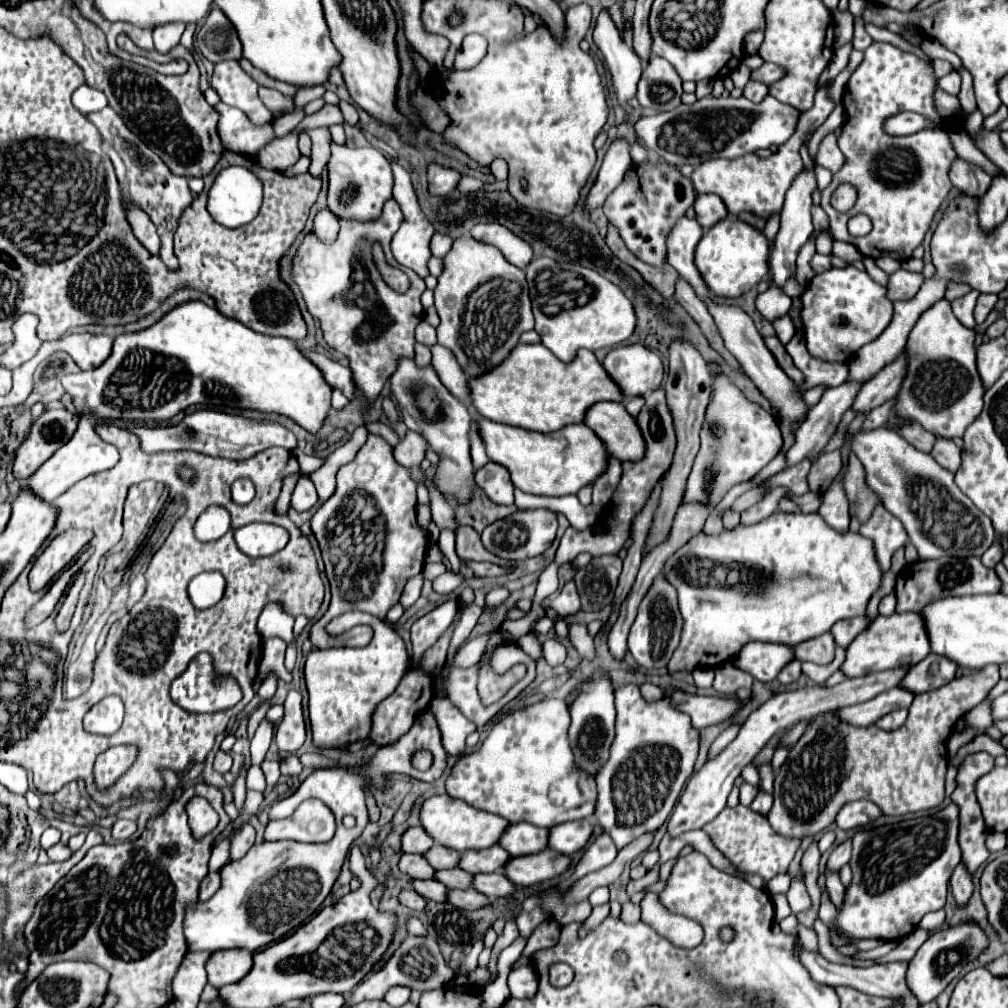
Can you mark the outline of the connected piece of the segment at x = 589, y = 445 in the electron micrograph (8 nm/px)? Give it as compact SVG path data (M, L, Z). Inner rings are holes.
M480 417L478 423L488 459L502 463L510 471L514 487L522 489L524 493L546 497L576 495L582 487L596 483L608 469L610 455L606 451L606 445L584 423L564 427L562 431L554 431L550 435L506 427L484 417Z

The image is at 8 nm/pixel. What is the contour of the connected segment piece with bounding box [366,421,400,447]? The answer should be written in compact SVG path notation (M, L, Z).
M374 421L374 423L366 423L366 429L368 429L368 433L376 433L376 435L380 435L380 437L384 437L392 447L400 441L400 437L398 437L398 433L388 425L388 423L380 423L380 421Z

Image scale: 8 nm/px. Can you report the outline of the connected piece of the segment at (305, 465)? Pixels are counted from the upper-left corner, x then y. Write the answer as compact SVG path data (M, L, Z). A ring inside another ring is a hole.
M295 449L293 451L293 454L295 455L300 471L302 473L311 473L314 470L318 469L323 464L323 459L321 459L318 456L311 456L311 455L305 455L303 452L300 452L300 450Z

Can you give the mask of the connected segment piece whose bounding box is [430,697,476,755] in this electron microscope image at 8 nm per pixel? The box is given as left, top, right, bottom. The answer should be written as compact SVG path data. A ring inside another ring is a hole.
M435 697L430 703L430 711L434 711L438 719L444 749L450 755L462 755L466 749L466 737L476 731L474 723L470 723L448 698Z

